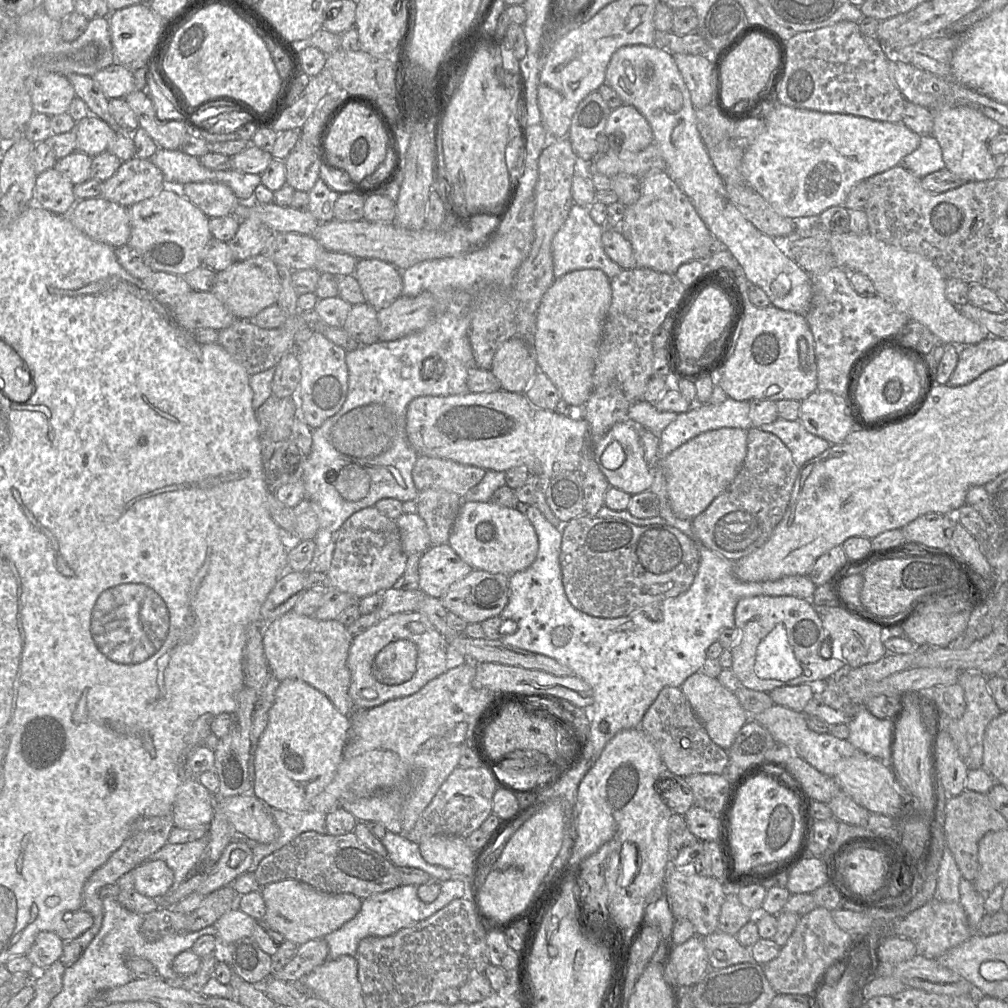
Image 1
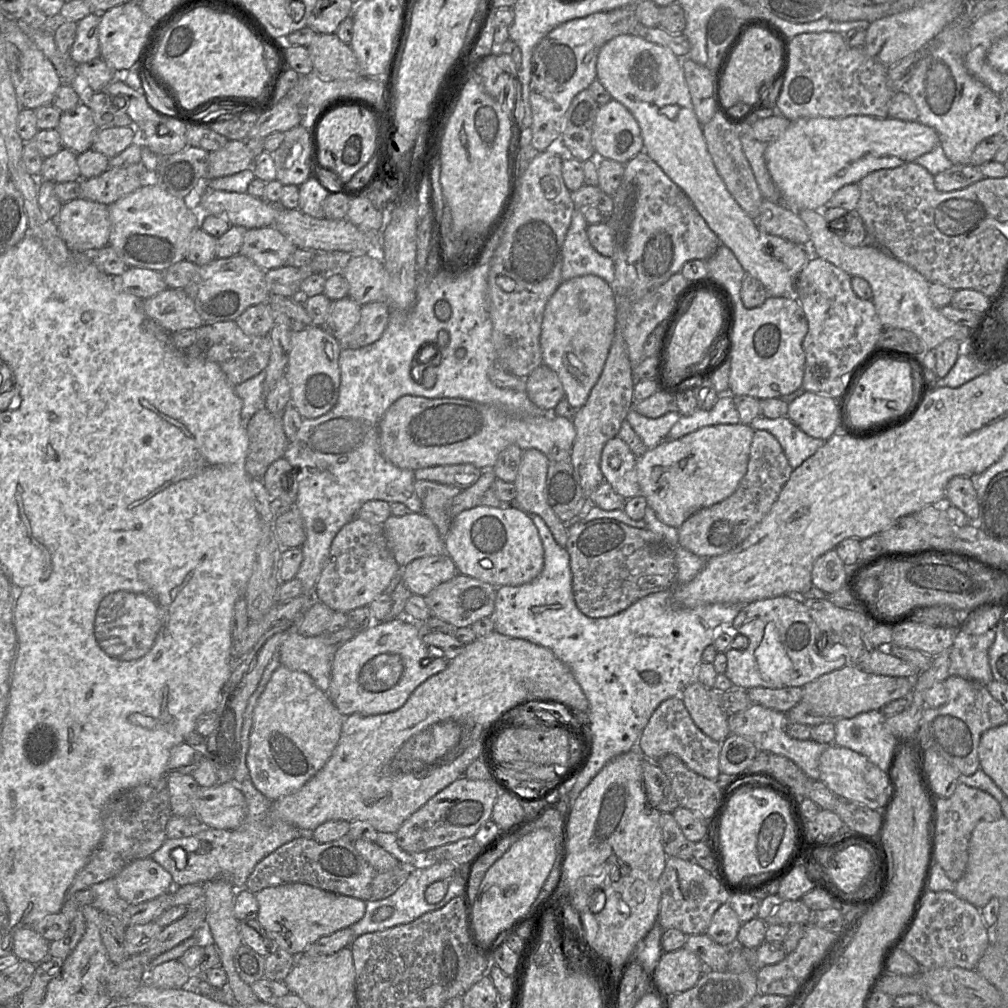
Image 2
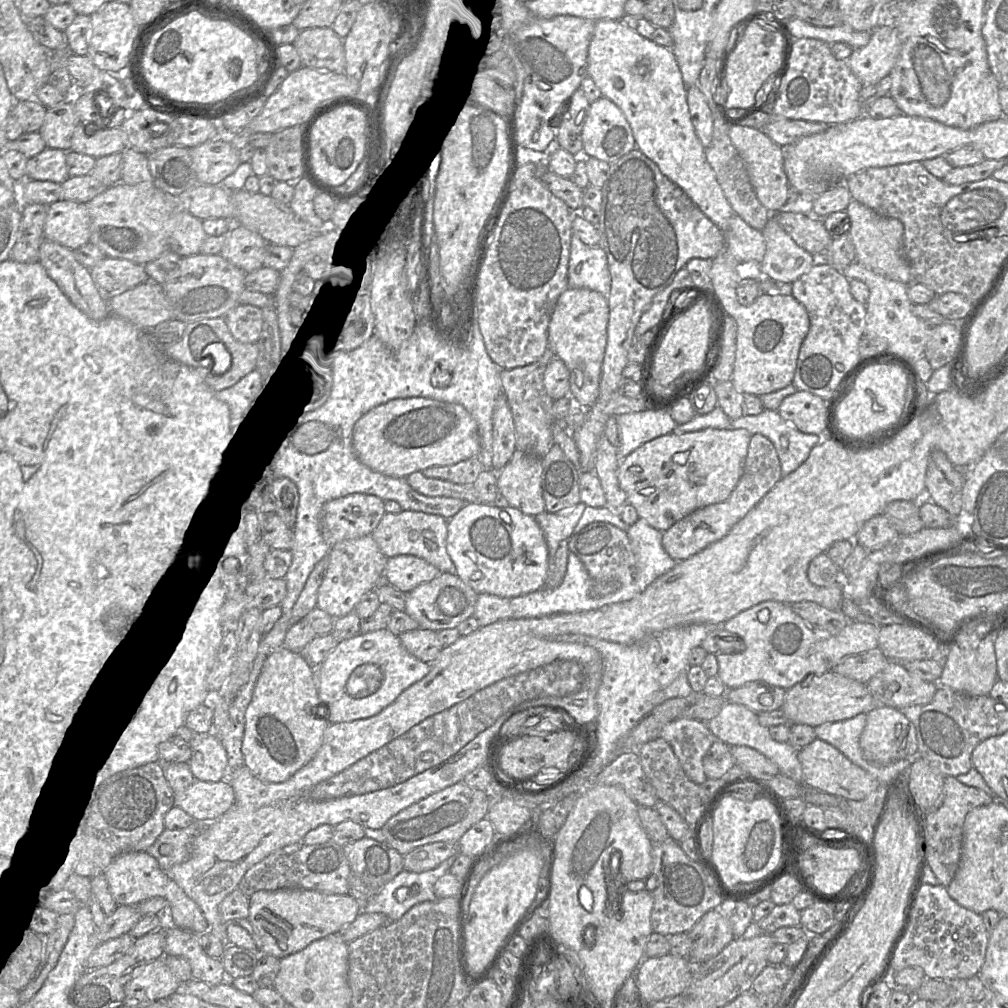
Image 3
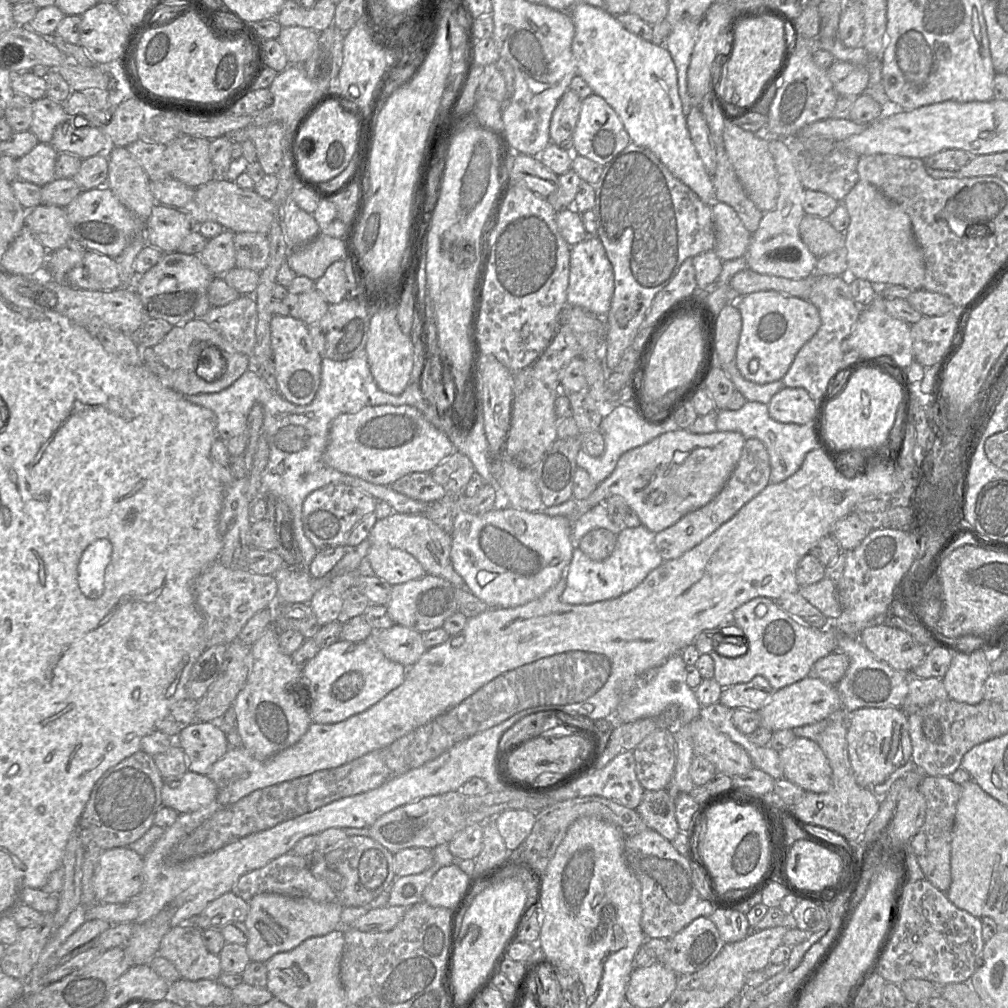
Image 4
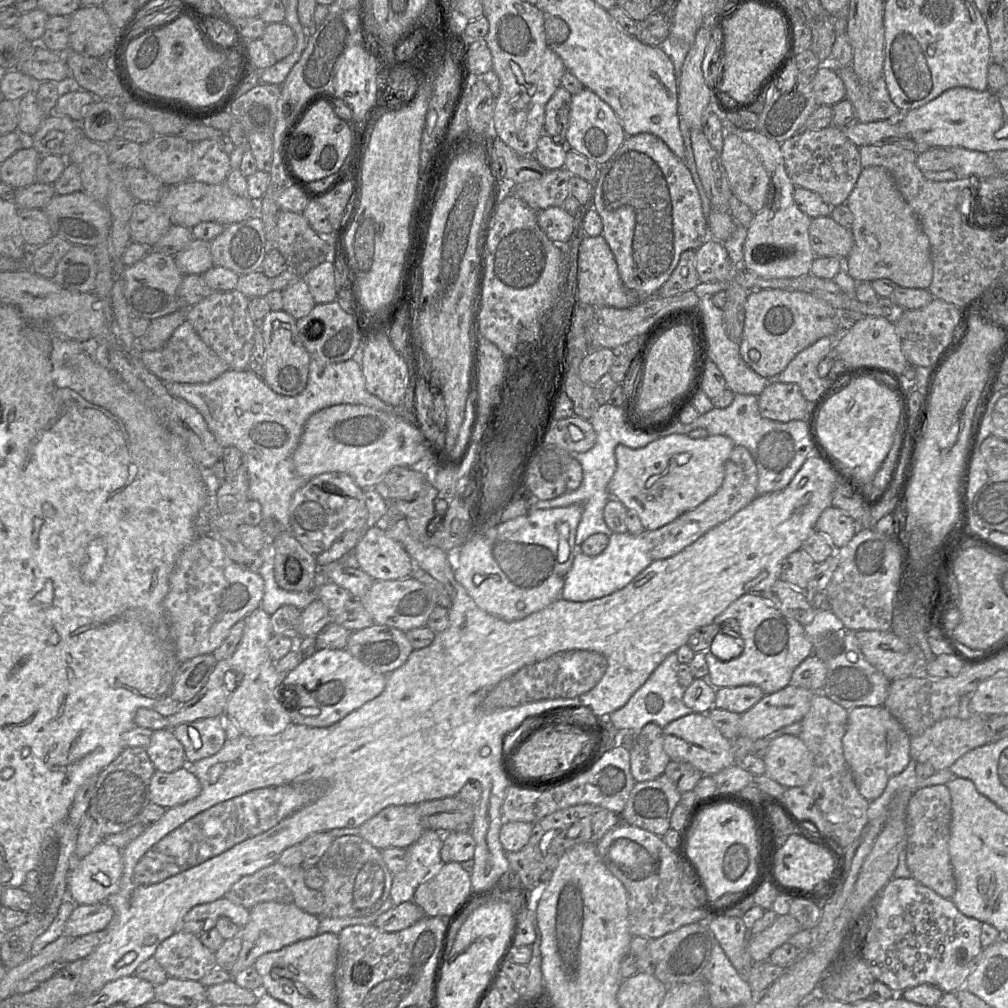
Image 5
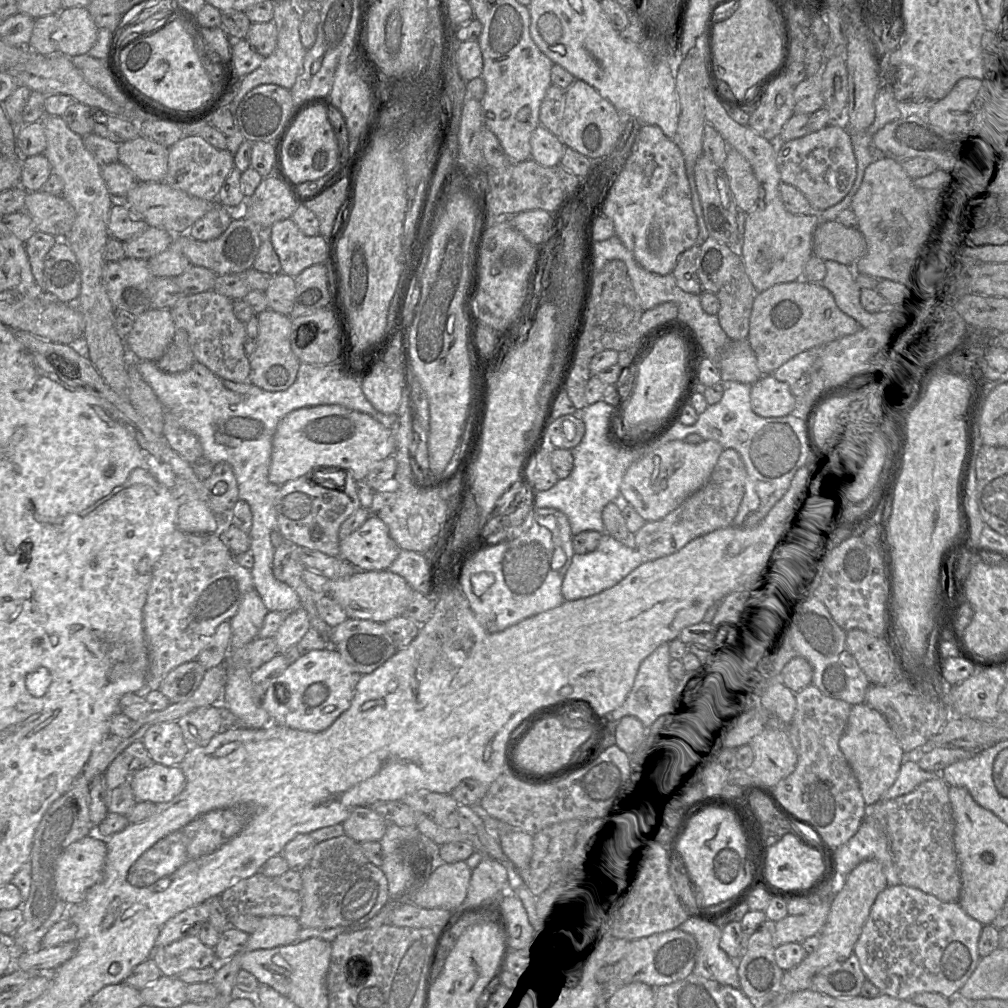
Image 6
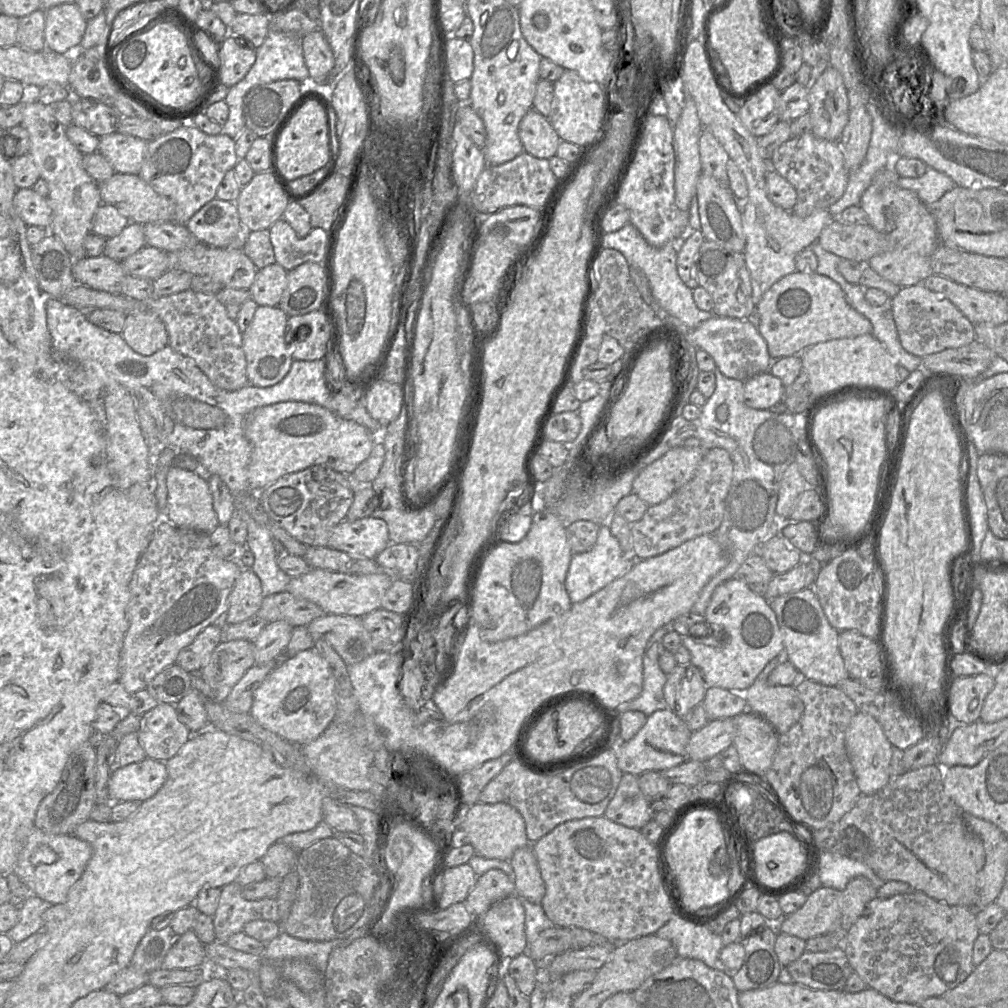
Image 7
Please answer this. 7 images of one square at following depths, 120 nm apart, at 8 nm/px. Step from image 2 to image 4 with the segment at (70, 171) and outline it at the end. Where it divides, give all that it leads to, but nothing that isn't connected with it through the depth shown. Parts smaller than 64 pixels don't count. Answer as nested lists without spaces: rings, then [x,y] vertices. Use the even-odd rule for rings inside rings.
[[[48,143],[38,144],[24,156],[17,158],[17,179],[40,187],[55,180],[55,163],[58,152]]]

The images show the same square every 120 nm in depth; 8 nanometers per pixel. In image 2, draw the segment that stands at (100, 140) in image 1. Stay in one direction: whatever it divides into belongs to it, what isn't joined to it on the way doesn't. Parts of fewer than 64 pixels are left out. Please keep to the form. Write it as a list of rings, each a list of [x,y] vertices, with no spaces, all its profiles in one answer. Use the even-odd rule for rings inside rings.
[[[83,101],[73,110],[62,112],[56,127],[63,148],[76,154],[91,149],[93,138],[98,129],[93,120],[91,109]]]

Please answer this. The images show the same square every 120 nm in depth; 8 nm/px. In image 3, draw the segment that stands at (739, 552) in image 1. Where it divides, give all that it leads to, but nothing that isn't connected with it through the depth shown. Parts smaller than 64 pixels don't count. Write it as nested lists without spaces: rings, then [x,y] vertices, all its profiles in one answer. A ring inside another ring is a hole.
[[[753,434],[743,474],[730,496],[723,502],[695,510],[664,531],[662,536],[664,549],[673,559],[680,561],[722,539],[782,477],[780,460],[773,443],[762,434]]]

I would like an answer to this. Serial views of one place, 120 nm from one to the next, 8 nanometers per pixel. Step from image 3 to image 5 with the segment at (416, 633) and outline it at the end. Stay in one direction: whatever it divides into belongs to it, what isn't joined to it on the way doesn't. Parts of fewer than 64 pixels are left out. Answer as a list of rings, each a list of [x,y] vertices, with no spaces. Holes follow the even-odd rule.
[[[376,623],[352,631],[346,649],[373,671],[382,674],[399,668],[414,650],[404,631]]]

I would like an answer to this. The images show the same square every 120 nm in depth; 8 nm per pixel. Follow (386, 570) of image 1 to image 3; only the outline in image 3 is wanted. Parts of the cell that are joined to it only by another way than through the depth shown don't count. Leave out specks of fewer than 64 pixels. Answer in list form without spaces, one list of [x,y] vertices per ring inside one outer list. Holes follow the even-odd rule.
[[[372,535],[337,542],[330,548],[329,556],[329,566],[318,590],[317,607],[339,618],[353,612],[361,597],[377,587],[388,557],[382,553]]]

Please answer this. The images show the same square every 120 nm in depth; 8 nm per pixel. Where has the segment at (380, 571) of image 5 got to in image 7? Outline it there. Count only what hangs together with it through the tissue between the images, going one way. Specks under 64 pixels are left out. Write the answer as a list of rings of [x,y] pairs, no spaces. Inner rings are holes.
[[[372,516],[356,521],[343,520],[332,529],[328,539],[328,547],[345,552],[353,558],[367,559],[375,559],[390,543],[387,523]]]

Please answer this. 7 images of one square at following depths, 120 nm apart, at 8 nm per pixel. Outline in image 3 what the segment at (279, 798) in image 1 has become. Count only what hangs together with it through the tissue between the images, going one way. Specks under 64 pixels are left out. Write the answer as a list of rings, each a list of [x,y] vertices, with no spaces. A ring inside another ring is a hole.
[[[284,646],[275,649],[263,663],[251,702],[245,712],[242,753],[244,764],[254,776],[270,783],[285,782],[315,756],[322,745],[326,729],[332,724],[321,719],[319,712],[318,715],[312,714],[320,703],[315,667],[301,653],[293,652]]]

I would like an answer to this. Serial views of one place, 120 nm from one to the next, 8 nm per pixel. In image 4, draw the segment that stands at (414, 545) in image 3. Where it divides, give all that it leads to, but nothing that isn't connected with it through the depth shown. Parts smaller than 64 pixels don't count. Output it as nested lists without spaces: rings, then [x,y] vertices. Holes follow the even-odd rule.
[[[393,512],[388,517],[376,521],[368,538],[371,544],[388,545],[407,551],[421,563],[427,574],[442,577],[455,588],[465,588],[463,578],[451,563],[451,535],[425,515]]]

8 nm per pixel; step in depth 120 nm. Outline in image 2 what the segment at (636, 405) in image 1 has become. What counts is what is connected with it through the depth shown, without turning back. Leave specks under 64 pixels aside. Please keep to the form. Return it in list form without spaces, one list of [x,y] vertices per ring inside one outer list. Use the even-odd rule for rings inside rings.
[[[631,408],[626,420],[649,449],[654,448],[667,438],[670,429],[681,416],[678,411],[670,411],[658,418],[648,418]]]

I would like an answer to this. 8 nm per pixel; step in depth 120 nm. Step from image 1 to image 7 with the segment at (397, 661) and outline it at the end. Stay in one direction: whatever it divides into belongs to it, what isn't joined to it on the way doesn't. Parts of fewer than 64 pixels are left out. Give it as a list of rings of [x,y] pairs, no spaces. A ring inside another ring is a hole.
[[[314,649],[305,650],[274,669],[255,691],[250,714],[263,727],[296,744],[319,737],[337,711],[334,675],[327,661]]]

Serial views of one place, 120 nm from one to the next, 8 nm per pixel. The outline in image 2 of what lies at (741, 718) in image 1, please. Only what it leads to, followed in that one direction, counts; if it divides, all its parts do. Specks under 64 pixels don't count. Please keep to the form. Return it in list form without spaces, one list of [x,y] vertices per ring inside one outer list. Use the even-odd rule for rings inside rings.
[[[693,681],[680,696],[696,726],[705,735],[721,744],[731,734],[728,716],[711,698],[710,691],[711,689]]]

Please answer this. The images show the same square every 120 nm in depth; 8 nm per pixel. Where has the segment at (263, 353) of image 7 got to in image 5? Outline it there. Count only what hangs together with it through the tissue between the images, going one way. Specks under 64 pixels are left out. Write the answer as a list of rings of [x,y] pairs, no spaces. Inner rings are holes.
[[[284,310],[270,311],[260,322],[265,342],[265,365],[263,380],[276,393],[296,396],[306,387],[311,355],[303,346],[297,331],[296,319]]]

